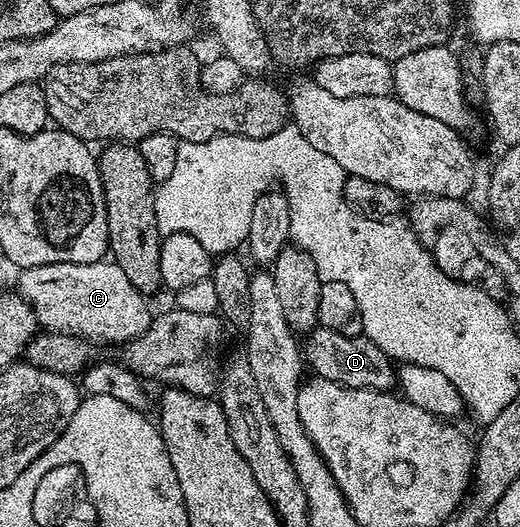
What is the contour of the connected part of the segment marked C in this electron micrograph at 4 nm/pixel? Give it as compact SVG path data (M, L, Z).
M113 262L50 264L25 268L18 274L18 295L35 311L38 323L56 334L122 346L145 335L151 326L153 312L147 309L148 301L125 278L125 270Z

